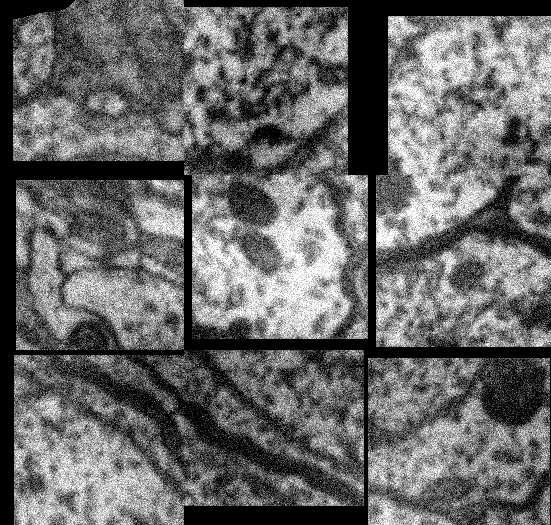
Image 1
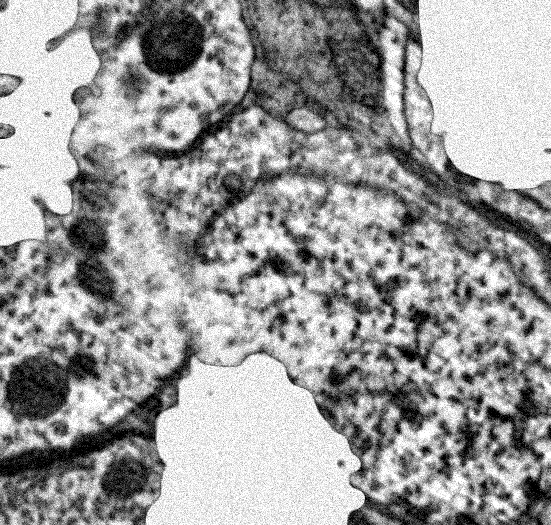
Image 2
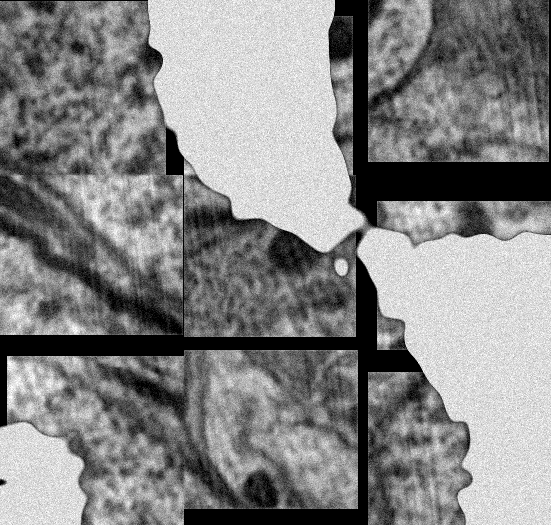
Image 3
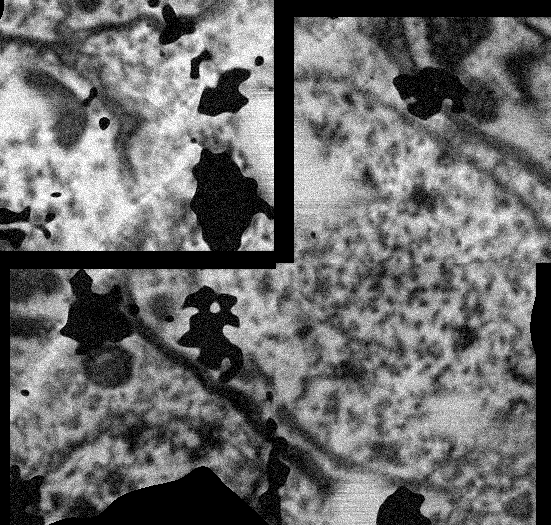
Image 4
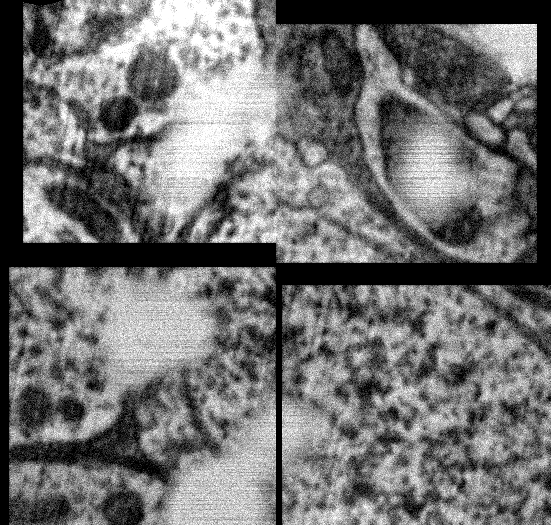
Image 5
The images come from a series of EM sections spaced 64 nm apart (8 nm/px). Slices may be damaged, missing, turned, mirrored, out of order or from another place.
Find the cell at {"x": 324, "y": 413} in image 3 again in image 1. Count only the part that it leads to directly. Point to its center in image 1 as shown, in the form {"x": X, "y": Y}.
{"x": 156, "y": 267}

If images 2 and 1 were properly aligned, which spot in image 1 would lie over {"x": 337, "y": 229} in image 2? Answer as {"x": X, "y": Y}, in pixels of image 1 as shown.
{"x": 518, "y": 61}

